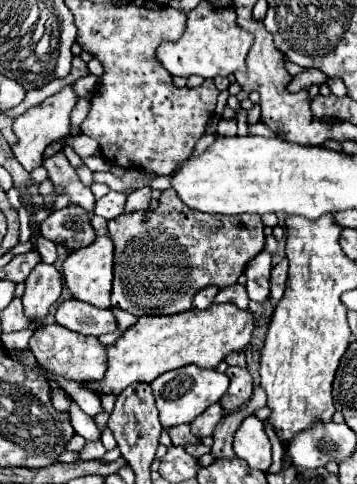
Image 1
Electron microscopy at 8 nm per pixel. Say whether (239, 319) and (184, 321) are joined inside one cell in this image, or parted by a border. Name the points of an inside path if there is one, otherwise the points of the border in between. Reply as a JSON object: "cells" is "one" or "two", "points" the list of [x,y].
{"cells":"one","points":[[213,326]]}

